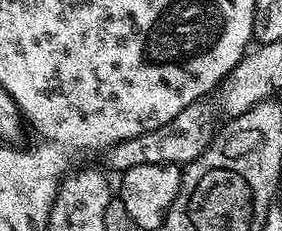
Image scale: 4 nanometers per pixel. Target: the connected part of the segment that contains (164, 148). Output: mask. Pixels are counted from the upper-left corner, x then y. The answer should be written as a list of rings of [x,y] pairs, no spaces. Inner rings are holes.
[[[201,99],[189,107],[183,108],[168,124],[164,124],[154,131],[143,132],[134,139],[124,140],[116,144],[112,149],[107,150],[109,165],[118,173],[123,173],[131,167],[142,166],[143,164],[158,163],[159,165],[183,166],[192,162],[205,150],[216,133],[214,127],[215,108],[208,104],[207,100]]]

